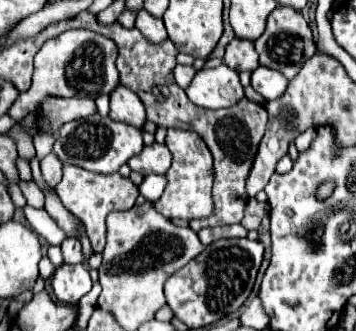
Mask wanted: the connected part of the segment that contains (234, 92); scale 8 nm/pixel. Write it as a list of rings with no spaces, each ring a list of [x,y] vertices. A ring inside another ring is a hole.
[[[226,65],[216,69],[200,69],[186,87],[188,99],[204,109],[224,109],[244,97],[238,73]]]

